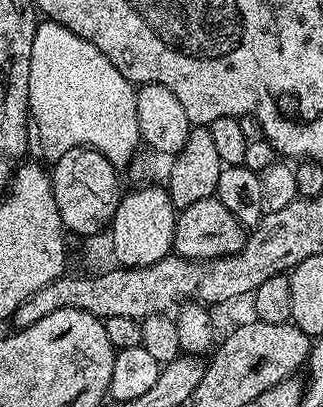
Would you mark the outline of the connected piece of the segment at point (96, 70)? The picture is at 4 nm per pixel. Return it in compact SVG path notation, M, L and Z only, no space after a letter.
M51 21L39 24L34 33L34 45L30 49L30 93L28 105L34 120L34 131L40 134L40 143L49 155L49 160L58 160L68 150L75 147L91 147L115 165L127 164L133 158L136 146L142 140L138 129L138 109L136 108L137 88L107 57L90 41L78 37L65 27Z

